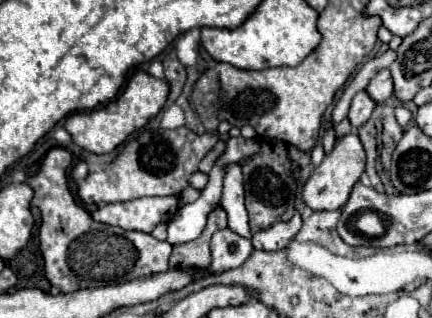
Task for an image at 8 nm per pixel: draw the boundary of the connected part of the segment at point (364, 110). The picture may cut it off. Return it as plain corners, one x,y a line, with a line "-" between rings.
359,91
359,93
353,97
351,109
349,109
349,115
347,115
349,121
351,121
351,125
353,125
353,127
361,127
361,125
371,117
375,105
377,105
377,103
369,97
367,91

